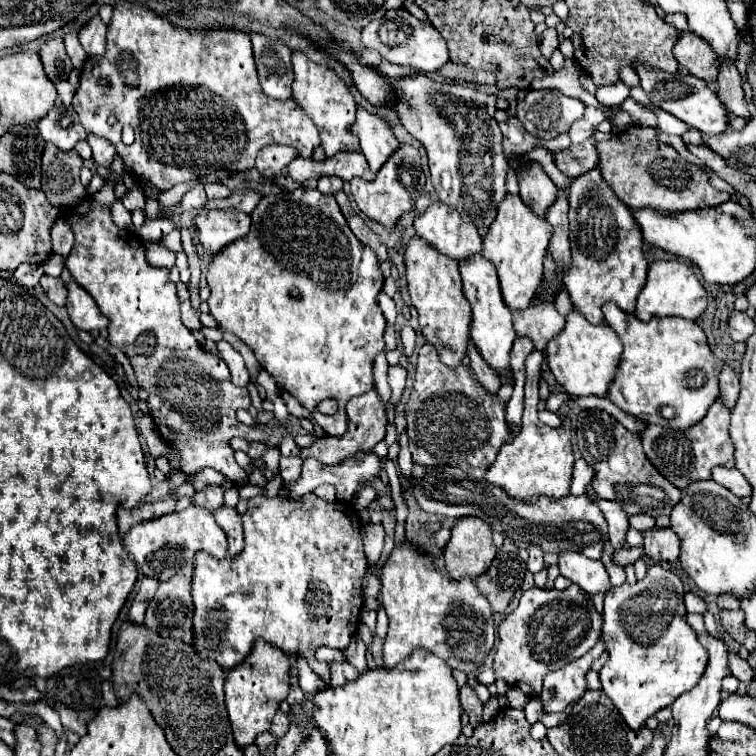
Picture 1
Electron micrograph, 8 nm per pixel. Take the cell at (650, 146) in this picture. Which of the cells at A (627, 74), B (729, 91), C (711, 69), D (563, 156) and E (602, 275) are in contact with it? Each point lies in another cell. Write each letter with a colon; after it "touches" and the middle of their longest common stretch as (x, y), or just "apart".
A: apart
B: apart
C: apart
D: touches (597, 154)
E: touches (612, 188)

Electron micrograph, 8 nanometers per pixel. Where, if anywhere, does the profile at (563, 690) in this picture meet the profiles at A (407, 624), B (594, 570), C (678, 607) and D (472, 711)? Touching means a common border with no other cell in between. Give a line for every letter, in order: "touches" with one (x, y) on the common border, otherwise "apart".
A: apart
B: apart
C: touches (603, 643)
D: apart

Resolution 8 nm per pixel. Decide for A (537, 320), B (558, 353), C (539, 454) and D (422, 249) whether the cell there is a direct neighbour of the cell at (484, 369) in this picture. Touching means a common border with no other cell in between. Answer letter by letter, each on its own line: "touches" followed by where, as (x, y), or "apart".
A: apart
B: apart
C: apart
D: touches (467, 347)

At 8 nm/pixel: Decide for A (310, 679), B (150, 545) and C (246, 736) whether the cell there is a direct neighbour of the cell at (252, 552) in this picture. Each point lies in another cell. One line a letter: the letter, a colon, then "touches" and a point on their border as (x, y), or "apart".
A: touches (312, 669)
B: touches (209, 554)
C: touches (252, 648)

